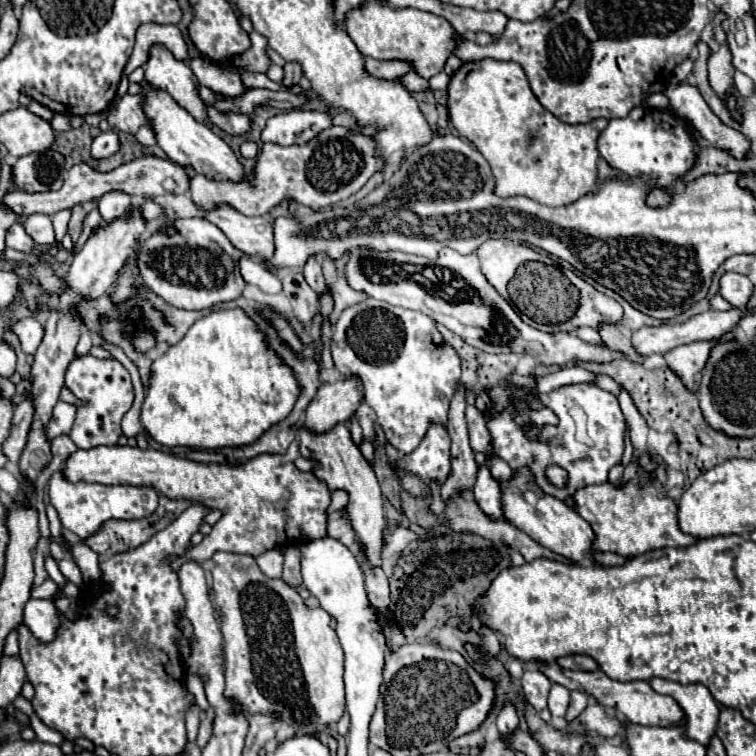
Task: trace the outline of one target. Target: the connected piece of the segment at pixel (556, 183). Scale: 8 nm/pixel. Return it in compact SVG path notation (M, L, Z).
M481 59L463 63L451 77L449 83L449 117L461 137L469 139L479 153L489 161L491 171L497 179L495 193L499 197L525 195L537 201L555 201L555 205L569 205L597 185L597 137L605 129L607 119L595 119L589 123L569 125L559 121L547 111L533 95L523 67L515 61Z

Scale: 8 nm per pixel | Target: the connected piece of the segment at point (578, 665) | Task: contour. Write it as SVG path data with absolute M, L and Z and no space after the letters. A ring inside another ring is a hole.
M567 655L567 657L561 657L557 663L563 669L575 669L575 671L597 671L599 669L599 665L591 661L591 657L583 657L583 655Z

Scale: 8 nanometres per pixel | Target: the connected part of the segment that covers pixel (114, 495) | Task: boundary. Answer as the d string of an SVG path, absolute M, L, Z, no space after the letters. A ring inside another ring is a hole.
M57 471L49 481L49 499L57 509L59 519L65 529L73 531L81 539L93 535L99 525L107 519L143 519L157 509L159 493L153 487L135 487L135 485L101 485L101 483L69 483Z

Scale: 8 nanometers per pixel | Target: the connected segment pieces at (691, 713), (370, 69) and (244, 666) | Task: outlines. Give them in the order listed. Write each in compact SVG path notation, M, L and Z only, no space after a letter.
M659 677L651 679L651 687L657 693L671 695L681 705L681 709L687 715L687 737L707 747L717 731L721 713L721 707L713 699L709 689L703 685L681 685Z
M365 57L365 69L367 69L367 73L371 73L373 77L379 77L379 79L397 79L397 77L405 75L407 71L411 71L409 63L403 63L403 61L375 61L371 57Z
M215 553L209 559L209 571L213 575L215 605L221 611L223 651L225 651L225 691L223 695L237 705L245 715L275 715L281 713L281 721L289 723L295 733L315 733L319 727L337 723L345 713L345 689L343 689L343 649L337 633L329 627L329 613L323 609L307 609L301 595L289 587L283 579L269 579L261 573L251 555L239 553Z

